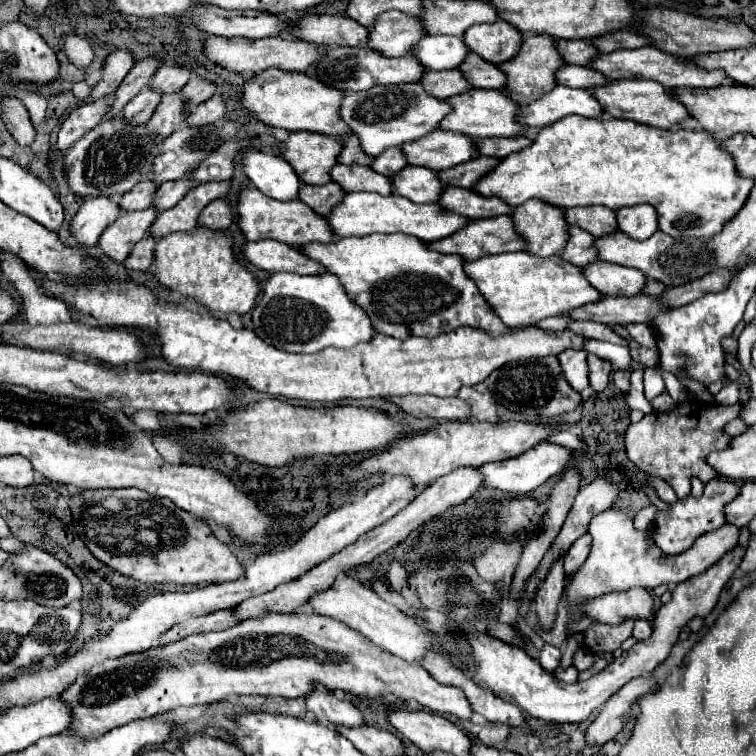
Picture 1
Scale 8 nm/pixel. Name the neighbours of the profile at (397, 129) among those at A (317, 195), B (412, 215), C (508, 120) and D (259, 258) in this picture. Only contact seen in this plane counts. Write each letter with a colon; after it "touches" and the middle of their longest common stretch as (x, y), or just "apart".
A: apart
B: apart
C: touches (446, 114)
D: apart

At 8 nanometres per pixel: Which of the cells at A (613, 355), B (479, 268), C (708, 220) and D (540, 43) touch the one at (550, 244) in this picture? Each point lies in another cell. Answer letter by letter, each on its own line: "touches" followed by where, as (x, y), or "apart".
A: apart
B: touches (540, 256)
C: touches (542, 201)
D: apart

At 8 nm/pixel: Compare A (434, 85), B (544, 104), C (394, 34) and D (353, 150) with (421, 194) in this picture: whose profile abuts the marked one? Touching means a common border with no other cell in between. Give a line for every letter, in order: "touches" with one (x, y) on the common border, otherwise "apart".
A: apart
B: apart
C: apart
D: apart

